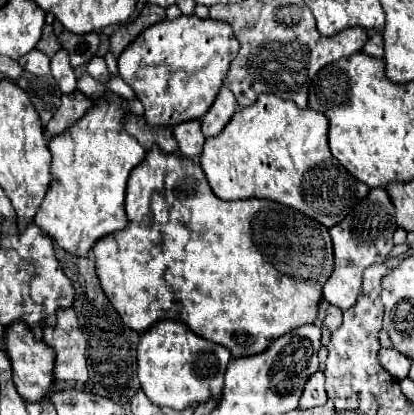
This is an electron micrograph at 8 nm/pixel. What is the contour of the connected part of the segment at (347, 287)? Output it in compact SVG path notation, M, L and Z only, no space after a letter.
M383 187L371 189L369 195L355 207L353 213L349 213L341 223L329 229L329 235L333 239L335 267L323 287L323 299L327 303L337 305L341 311L345 311L357 301L363 271L373 263L381 263L389 255L393 247L395 229L397 229L395 207Z

